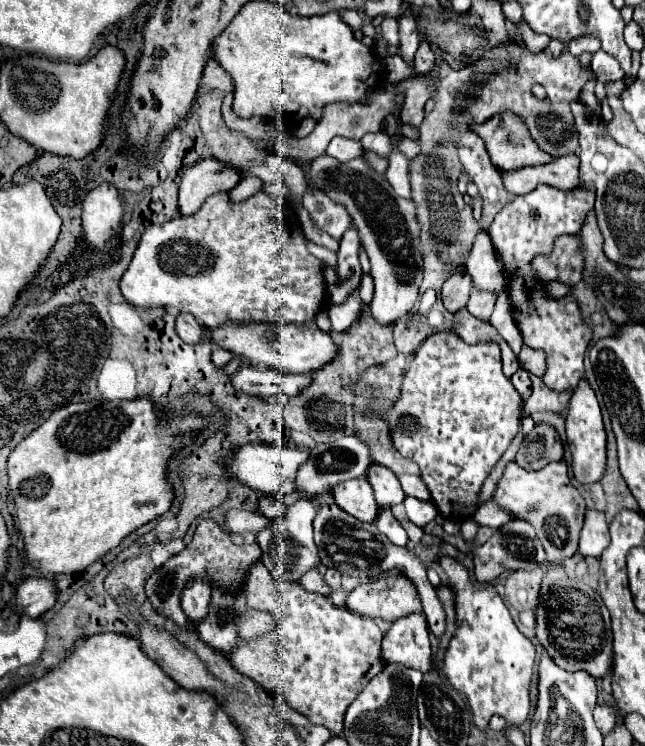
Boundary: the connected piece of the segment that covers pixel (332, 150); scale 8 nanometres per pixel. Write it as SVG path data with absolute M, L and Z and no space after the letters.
M334 138L330 144L328 144L328 150L326 154L336 158L338 162L348 162L348 160L354 160L356 156L360 156L364 150L362 150L362 144L356 142L356 140L346 140L346 138Z

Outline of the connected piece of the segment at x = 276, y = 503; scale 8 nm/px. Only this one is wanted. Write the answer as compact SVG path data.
M268 494L268 496L260 498L260 506L258 506L258 510L264 512L264 516L268 516L268 518L278 518L278 516L282 516L282 514L286 512L286 504L282 502L280 496L272 496L272 494Z

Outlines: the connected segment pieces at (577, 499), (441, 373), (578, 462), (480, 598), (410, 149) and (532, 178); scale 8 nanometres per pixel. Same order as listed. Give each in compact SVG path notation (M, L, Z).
M564 460L550 462L536 472L528 472L516 462L510 462L498 482L494 500L536 528L536 534L546 550L548 562L564 562L566 558L576 554L580 530L586 516L586 502L572 486Z
M436 332L418 346L410 370L402 376L400 400L386 412L386 422L398 452L418 464L420 476L440 514L448 520L464 522L480 504L478 494L484 480L518 434L522 406L522 396L502 374L498 342L466 344L452 332Z
M584 378L580 380L578 388L574 390L574 394L570 398L568 416L566 416L566 436L568 436L568 446L572 452L574 478L580 484L598 482L606 472L606 430L604 430L602 412L600 412L600 404L596 400L596 394Z
M440 558L440 566L456 588L454 598L458 614L458 632L448 646L442 672L448 682L466 696L474 714L474 724L480 730L488 728L494 714L500 714L508 724L520 726L530 712L528 688L536 650L516 628L508 608L492 584L480 588L470 580L468 570L452 558Z
M402 138L400 142L398 142L398 148L412 160L412 158L416 158L416 154L420 154L422 152L422 148L420 148L420 144L416 144L414 140L410 140L410 138Z
M576 154L556 158L548 164L524 168L524 194L532 192L538 184L548 184L560 190L572 190L580 184L580 160Z

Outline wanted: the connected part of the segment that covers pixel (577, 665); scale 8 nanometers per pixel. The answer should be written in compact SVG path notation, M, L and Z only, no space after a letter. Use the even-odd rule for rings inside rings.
M552 564L542 578L536 606L536 638L548 656L566 672L584 670L594 678L604 678L612 670L614 650L608 610L600 594L586 584L570 580L562 564Z

